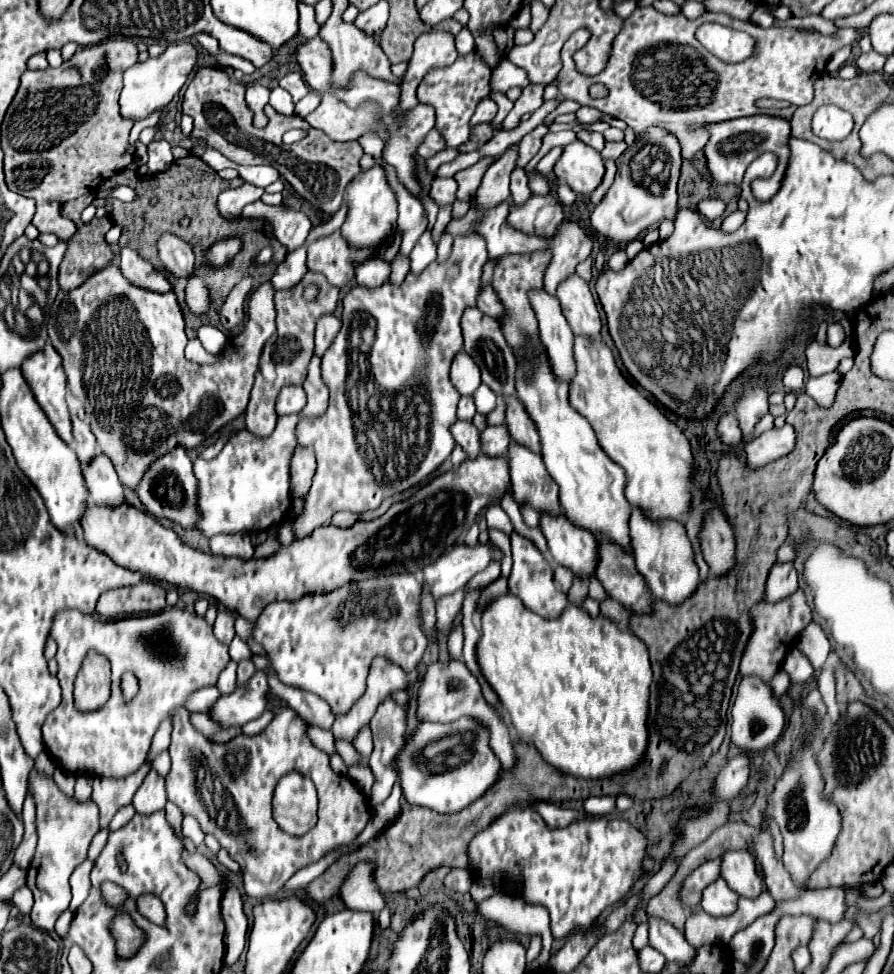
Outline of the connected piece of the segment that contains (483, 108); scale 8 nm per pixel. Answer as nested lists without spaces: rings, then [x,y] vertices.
[[[488,97],[488,99],[482,99],[480,103],[478,103],[478,109],[476,109],[476,113],[472,115],[472,121],[470,121],[470,125],[474,127],[474,125],[480,125],[480,123],[486,123],[486,121],[492,121],[494,117],[496,117],[496,111],[498,111],[498,105]]]

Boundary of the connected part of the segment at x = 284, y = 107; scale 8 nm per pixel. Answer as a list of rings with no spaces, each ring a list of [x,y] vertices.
[[[282,87],[272,89],[270,105],[272,105],[278,113],[282,113],[282,115],[294,115],[294,103],[292,103],[292,97],[290,97],[288,91],[284,91]]]

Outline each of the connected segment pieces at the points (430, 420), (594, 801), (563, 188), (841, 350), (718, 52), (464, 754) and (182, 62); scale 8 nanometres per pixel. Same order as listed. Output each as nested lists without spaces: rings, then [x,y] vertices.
[[[468,235],[464,239],[456,237],[454,239],[454,245],[452,245],[452,255],[442,265],[440,263],[430,263],[420,275],[412,275],[410,273],[410,275],[406,275],[404,283],[398,285],[398,287],[388,281],[388,283],[384,283],[378,289],[352,287],[346,293],[346,297],[342,301],[342,305],[344,305],[344,309],[342,309],[342,329],[338,331],[336,339],[332,341],[332,345],[328,347],[328,351],[322,357],[322,381],[330,389],[328,409],[320,417],[300,419],[298,425],[296,425],[296,429],[294,429],[294,435],[296,435],[298,445],[300,447],[312,447],[314,453],[316,453],[316,473],[312,477],[312,487],[310,487],[310,493],[306,497],[306,507],[304,507],[304,513],[296,519],[296,525],[294,525],[298,539],[304,537],[304,535],[308,535],[308,531],[316,529],[318,525],[328,523],[330,517],[334,513],[338,513],[338,511],[356,511],[356,513],[362,513],[362,511],[376,509],[382,503],[382,499],[386,499],[386,497],[390,497],[394,493],[408,491],[410,487],[422,483],[430,473],[434,473],[448,459],[448,455],[456,447],[456,441],[454,441],[454,437],[450,433],[450,427],[456,423],[456,405],[458,405],[458,399],[460,399],[460,393],[452,385],[448,373],[450,373],[450,363],[452,363],[454,355],[462,349],[460,317],[462,317],[464,309],[476,307],[476,297],[478,297],[478,287],[480,287],[480,275],[482,275],[482,267],[486,263],[486,259],[488,259],[488,253],[486,253],[486,247],[484,247],[484,239],[480,239],[480,235]]]
[[[612,795],[588,797],[588,799],[584,799],[584,811],[590,815],[612,815],[614,801],[616,801],[616,797],[612,797]]]
[[[558,183],[556,193],[558,193],[558,199],[560,199],[560,203],[562,203],[562,205],[572,205],[572,203],[574,203],[574,199],[576,199],[574,191],[572,191],[566,183]]]
[[[846,337],[846,341],[840,347],[828,347],[818,341],[812,341],[806,347],[806,361],[808,361],[808,373],[810,377],[820,377],[830,371],[836,371],[838,363],[846,357],[854,357],[856,347],[854,347],[854,337]]]
[[[706,23],[698,29],[696,39],[718,59],[722,59],[724,63],[740,63],[744,59],[748,59],[748,55],[752,57],[754,49],[756,49],[756,39],[750,37],[748,33],[726,33],[724,35],[724,27],[716,25],[716,23]]]
[[[472,717],[452,723],[422,723],[398,755],[398,779],[412,805],[438,813],[456,813],[492,787],[502,773],[502,763],[490,747],[490,731]]]
[[[170,43],[166,45],[162,55],[150,57],[144,63],[132,65],[124,73],[124,89],[120,95],[120,115],[124,119],[142,121],[148,115],[166,109],[166,105],[174,99],[174,95],[186,83],[194,65],[196,65],[196,49],[190,43]]]

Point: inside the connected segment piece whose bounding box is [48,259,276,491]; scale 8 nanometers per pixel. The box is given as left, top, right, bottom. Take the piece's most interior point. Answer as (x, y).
(122, 347)

